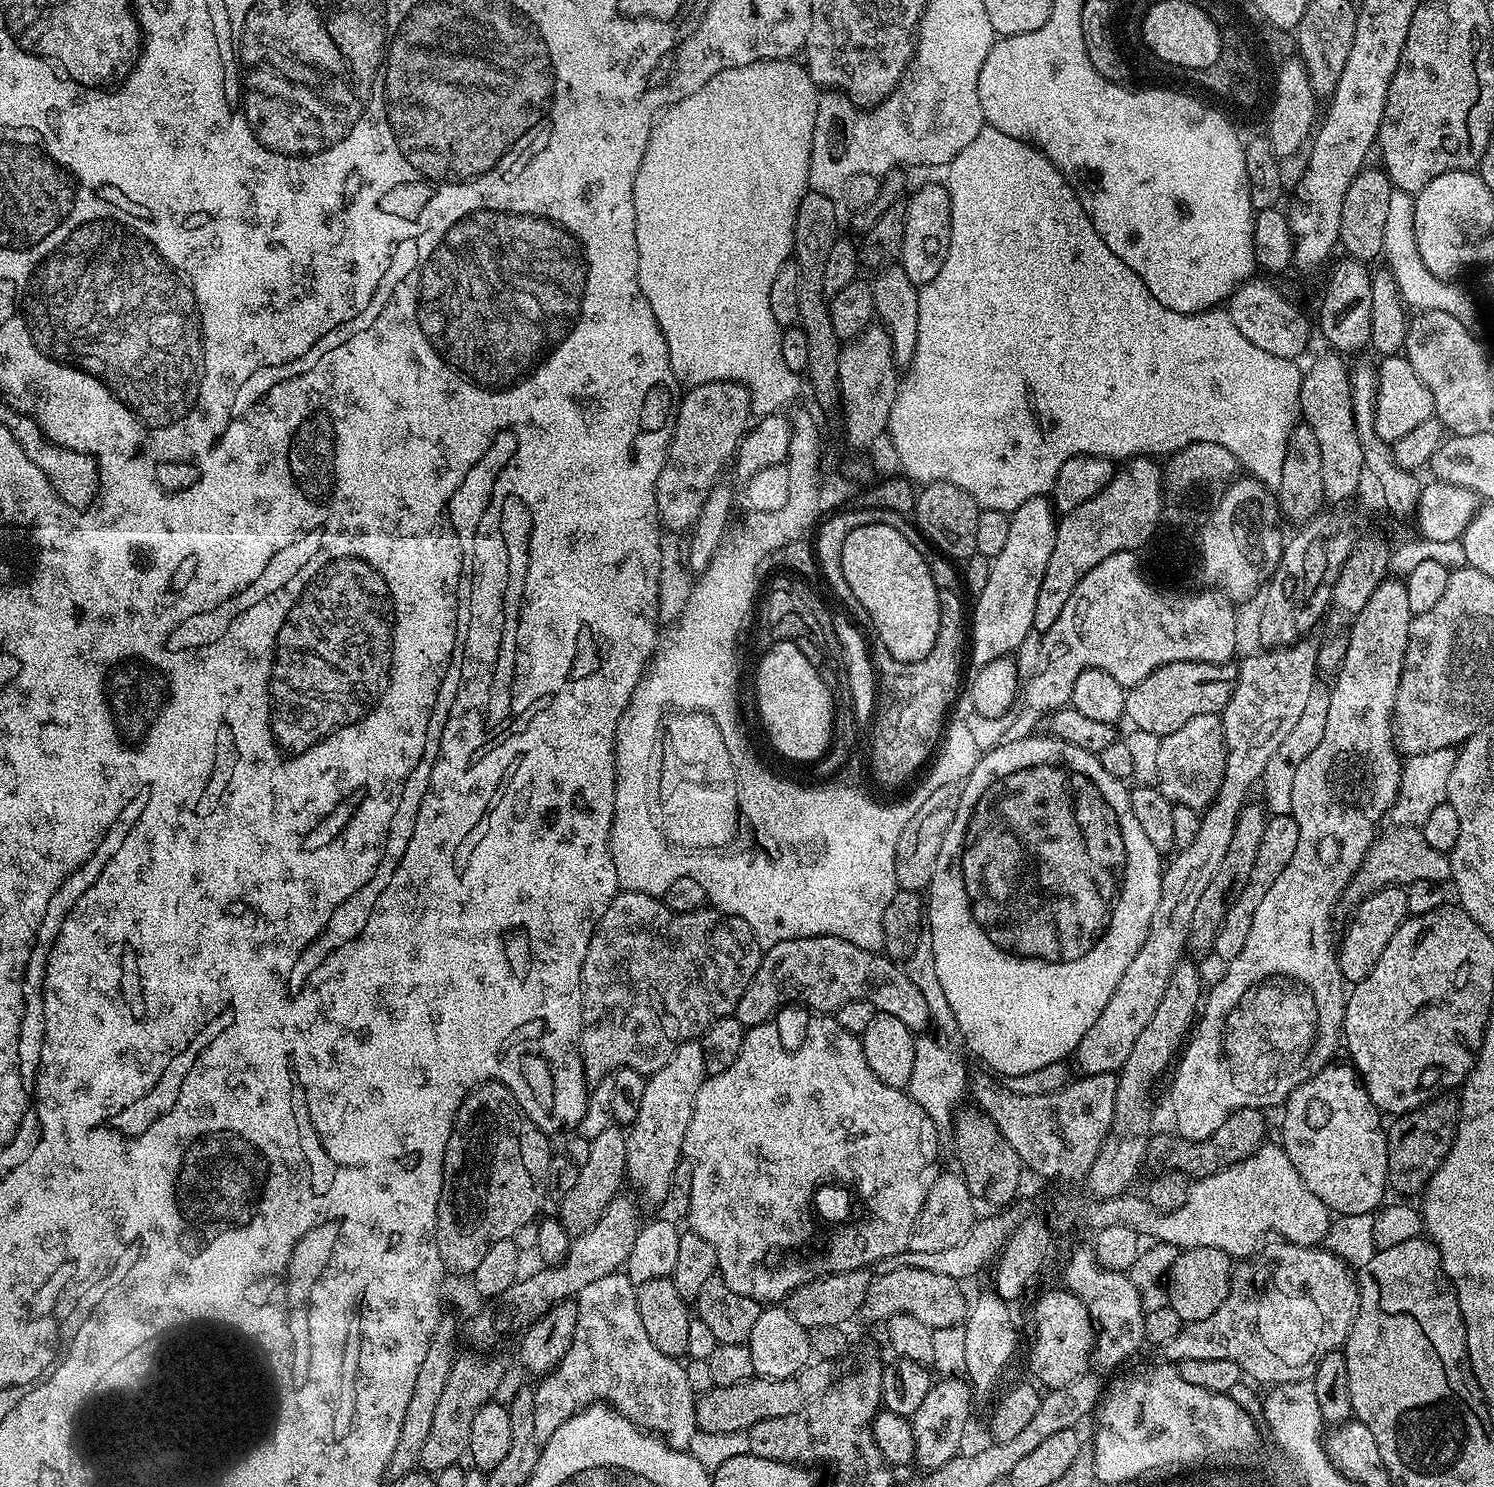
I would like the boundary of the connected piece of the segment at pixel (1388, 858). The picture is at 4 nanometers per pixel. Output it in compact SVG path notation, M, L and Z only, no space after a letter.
M1393 827L1388 833L1377 835L1372 841L1372 845L1368 848L1367 854L1364 855L1364 861L1358 866L1358 870L1353 874L1352 881L1344 887L1344 895L1342 904L1348 907L1348 910L1355 909L1360 903L1378 888L1391 888L1393 886L1407 886L1414 882L1422 880L1432 880L1435 884L1444 884L1451 877L1452 861L1447 855L1438 850L1434 850L1434 846L1430 846L1430 842L1426 842L1423 831L1419 827Z

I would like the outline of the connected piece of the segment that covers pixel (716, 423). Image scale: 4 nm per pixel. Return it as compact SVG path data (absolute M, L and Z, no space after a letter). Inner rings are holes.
M738 382L693 384L679 397L668 457L656 483L656 505L667 531L687 533L696 523L710 490L735 457L752 419L752 399Z

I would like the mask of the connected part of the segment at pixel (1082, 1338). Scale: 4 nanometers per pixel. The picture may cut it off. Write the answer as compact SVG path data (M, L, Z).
M1057 1286L1053 1292L1044 1292L1037 1298L1032 1308L1032 1349L1028 1352L1028 1368L1037 1385L1057 1388L1085 1375L1090 1368L1093 1343L1092 1319L1077 1296Z

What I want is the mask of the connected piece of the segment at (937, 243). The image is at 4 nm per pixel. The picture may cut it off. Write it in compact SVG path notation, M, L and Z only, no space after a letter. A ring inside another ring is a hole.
M943 183L924 184L920 192L910 196L904 204L904 233L898 264L912 284L923 286L938 275L938 270L942 270L942 262L946 262L946 254L950 250L952 203Z

